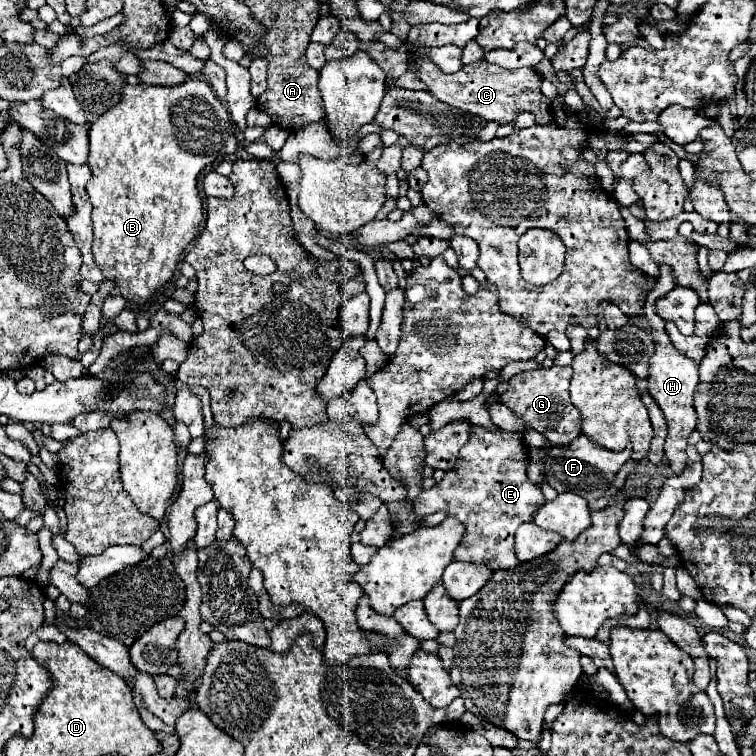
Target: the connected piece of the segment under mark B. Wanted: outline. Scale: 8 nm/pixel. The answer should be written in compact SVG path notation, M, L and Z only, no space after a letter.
M194 76L178 86L126 84L120 102L92 122L88 154L92 180L86 184L86 192L94 206L92 252L102 274L116 282L112 294L120 294L130 302L142 304L174 276L180 254L194 240L202 222L198 176L206 166L224 160L236 150L236 126L228 108L212 92L208 82Z

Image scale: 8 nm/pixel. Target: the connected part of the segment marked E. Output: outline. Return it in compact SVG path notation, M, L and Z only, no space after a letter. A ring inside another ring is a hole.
M474 426L468 444L460 450L454 470L446 472L444 480L424 490L414 502L418 518L437 512L456 517L464 526L464 538L454 550L454 560L470 562L496 572L500 568L516 568L520 562L514 554L514 534L522 522L530 522L544 496L536 484L526 476L526 450L520 434L494 434L486 428Z

